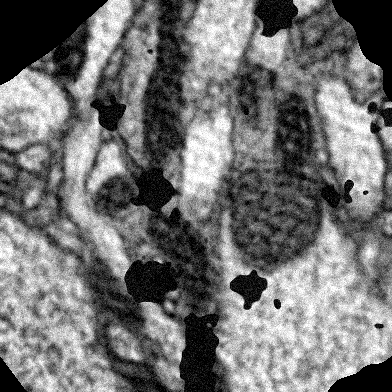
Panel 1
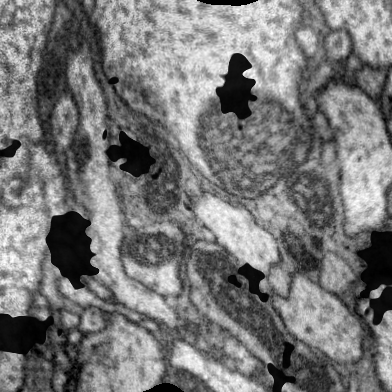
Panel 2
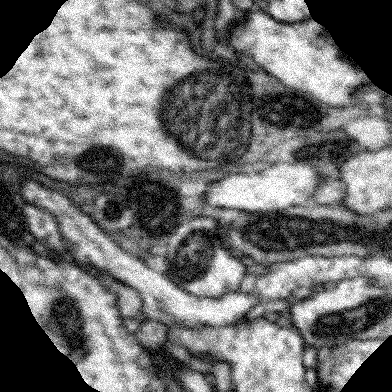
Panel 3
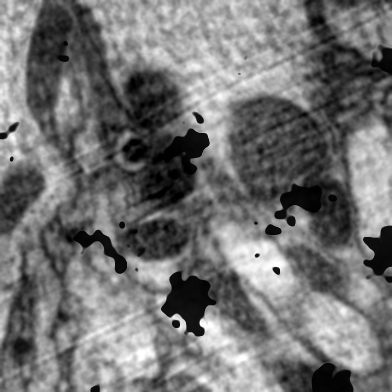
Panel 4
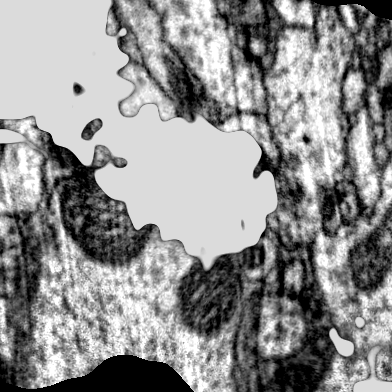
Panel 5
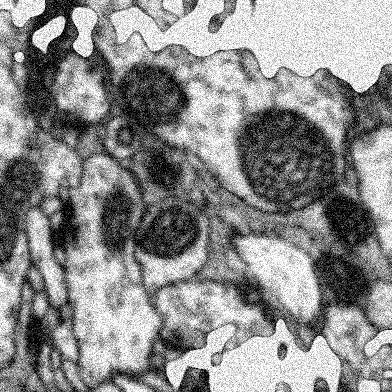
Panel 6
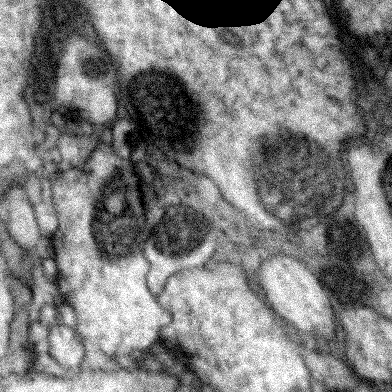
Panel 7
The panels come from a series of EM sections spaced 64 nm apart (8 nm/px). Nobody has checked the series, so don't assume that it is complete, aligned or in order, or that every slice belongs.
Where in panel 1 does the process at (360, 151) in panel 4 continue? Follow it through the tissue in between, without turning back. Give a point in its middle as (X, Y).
(356, 152)

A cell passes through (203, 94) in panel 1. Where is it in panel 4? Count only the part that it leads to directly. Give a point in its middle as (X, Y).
(343, 335)

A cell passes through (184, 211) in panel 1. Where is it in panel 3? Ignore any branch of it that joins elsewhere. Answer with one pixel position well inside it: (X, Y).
(281, 187)

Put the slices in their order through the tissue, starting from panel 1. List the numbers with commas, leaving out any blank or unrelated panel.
1, 2, 3, 4, 5, 6, 7

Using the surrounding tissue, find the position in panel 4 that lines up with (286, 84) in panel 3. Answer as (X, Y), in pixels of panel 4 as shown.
(347, 183)

